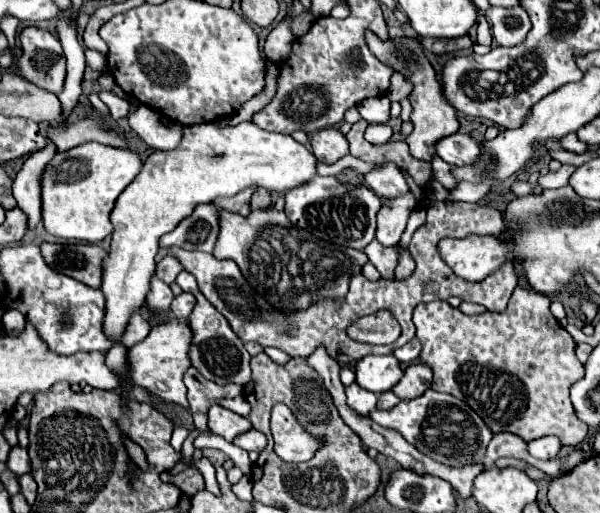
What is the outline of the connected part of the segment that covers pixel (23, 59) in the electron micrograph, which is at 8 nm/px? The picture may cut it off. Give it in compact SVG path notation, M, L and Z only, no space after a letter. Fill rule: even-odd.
M28 26L20 32L22 56L16 60L18 72L24 80L60 94L66 80L66 56L58 38L42 28Z

